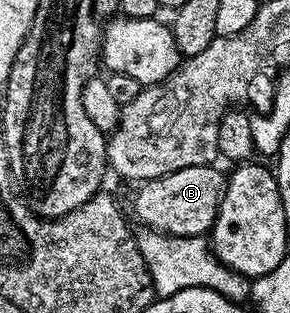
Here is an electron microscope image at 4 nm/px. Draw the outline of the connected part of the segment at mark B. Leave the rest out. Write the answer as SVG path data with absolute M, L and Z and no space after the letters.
M217 164L184 167L180 171L172 171L155 181L147 181L137 186L138 194L134 197L134 213L143 221L147 230L155 233L170 233L173 237L200 237L209 234L214 228L214 220L222 202L222 192L226 189L225 172L218 170Z

